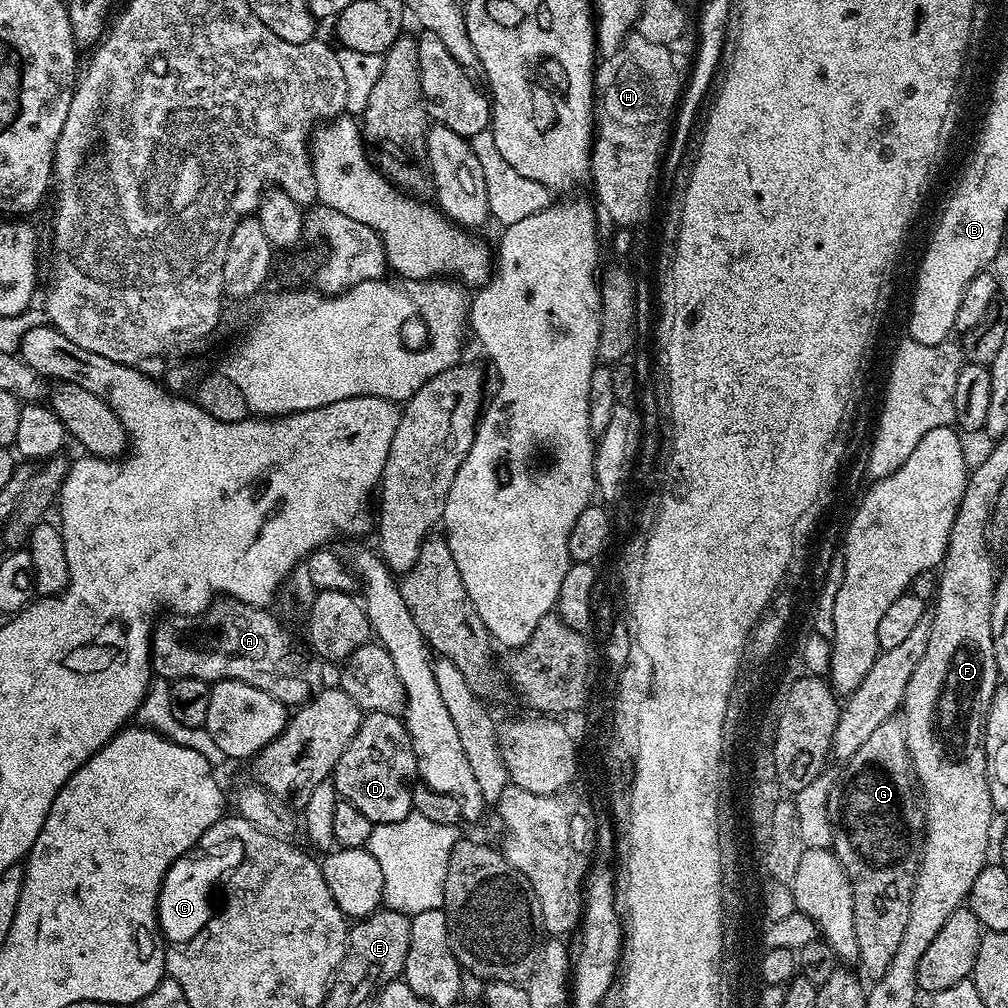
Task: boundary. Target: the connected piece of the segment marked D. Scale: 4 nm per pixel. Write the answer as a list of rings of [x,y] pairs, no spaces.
[[[370,712],[361,719],[358,734],[342,750],[330,779],[337,797],[353,804],[375,826],[400,822],[413,815],[412,779],[415,781],[417,776],[416,755],[403,719],[385,712]]]

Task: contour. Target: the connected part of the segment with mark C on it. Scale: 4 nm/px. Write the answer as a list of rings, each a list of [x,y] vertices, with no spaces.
[[[215,846],[209,847],[208,852],[201,856],[189,854],[180,856],[172,863],[170,870],[164,875],[164,881],[160,887],[160,901],[156,903],[156,917],[160,923],[160,934],[169,945],[179,946],[188,944],[190,938],[194,938],[203,930],[214,915],[214,904],[212,908],[212,891],[223,885],[231,876],[232,871],[244,860],[244,852],[219,852]]]

